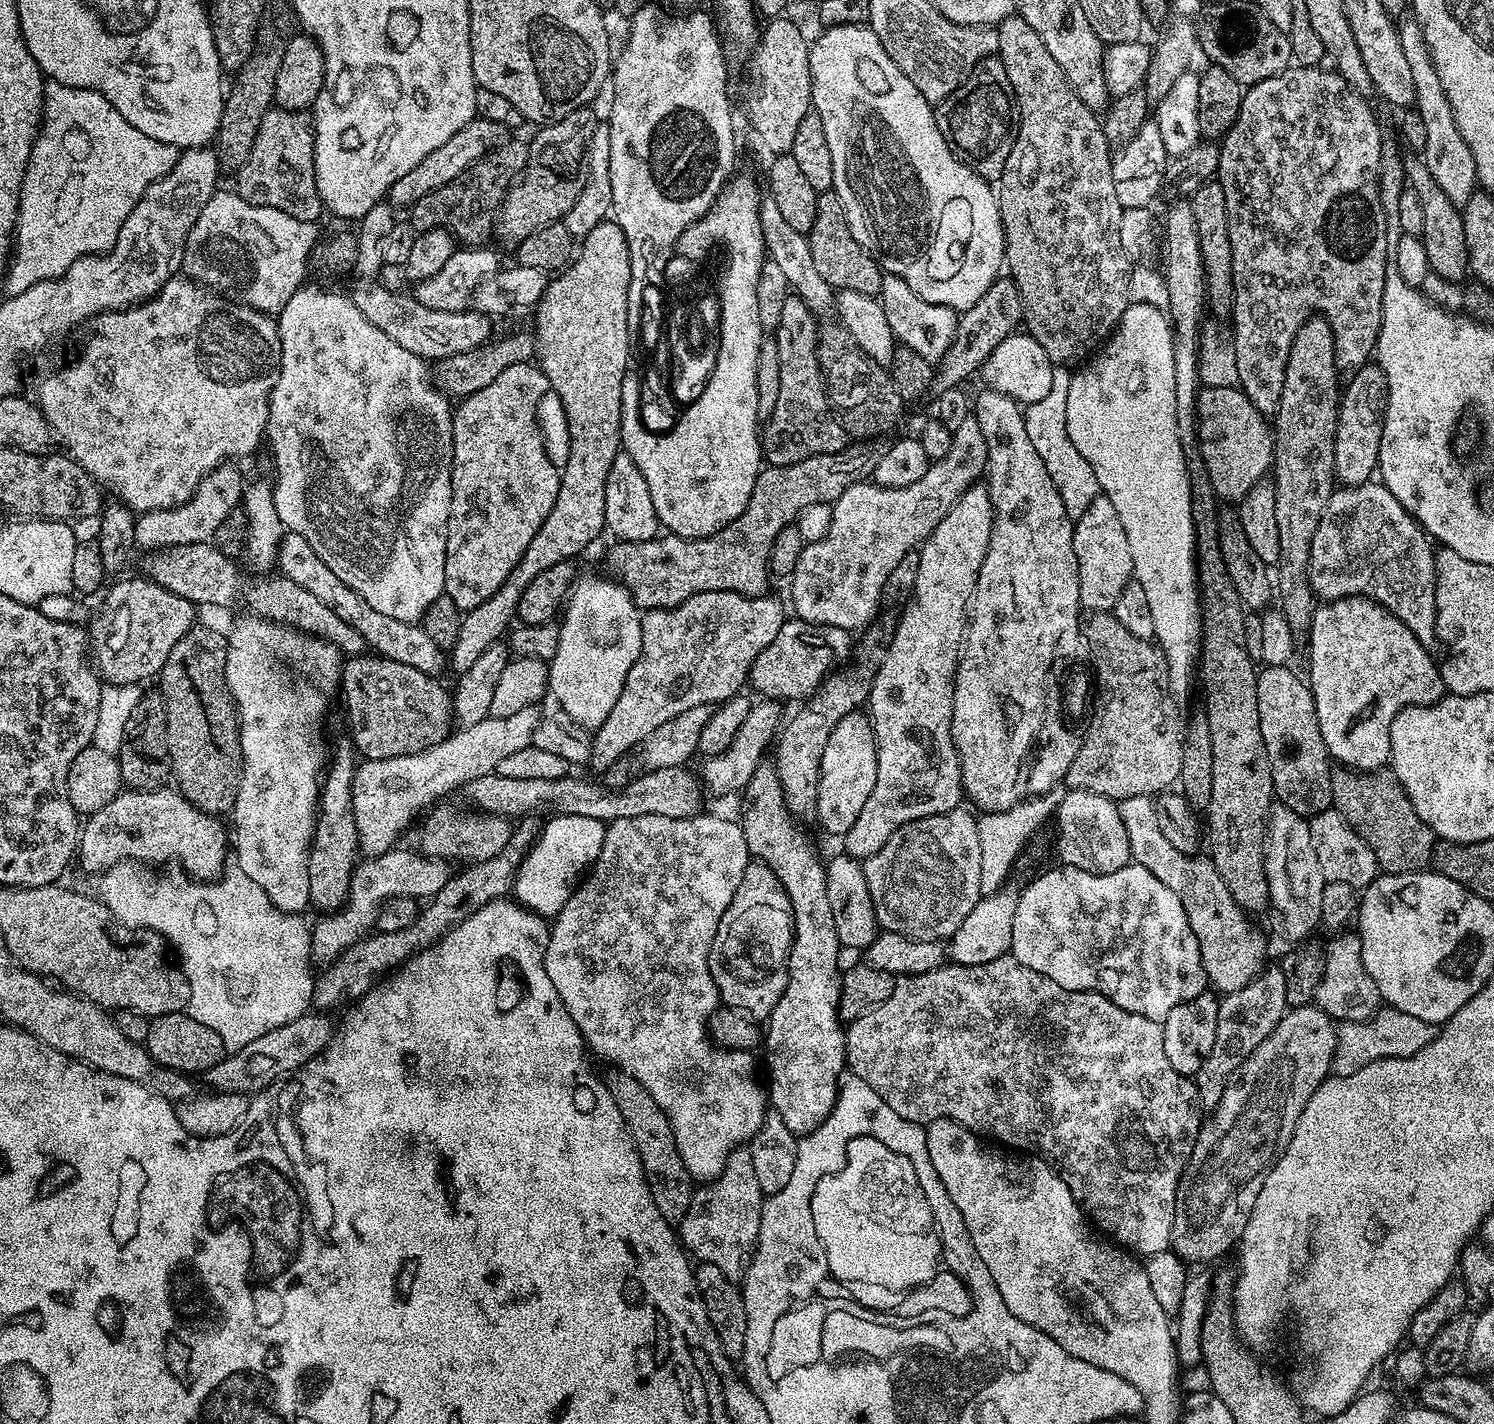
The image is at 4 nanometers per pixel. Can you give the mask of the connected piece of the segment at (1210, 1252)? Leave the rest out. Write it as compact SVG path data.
M1315 1003L1289 1007L1277 1028L1242 1061L1235 1075L1224 1086L1220 1101L1211 1109L1212 1116L1203 1121L1194 1150L1178 1182L1178 1194L1174 1206L1174 1230L1171 1251L1185 1264L1208 1264L1237 1247L1238 1241L1258 1194L1262 1182L1286 1150L1306 1102L1318 1090L1323 1080L1332 1072L1332 1058L1336 1053L1336 1029L1332 1017L1327 1016Z

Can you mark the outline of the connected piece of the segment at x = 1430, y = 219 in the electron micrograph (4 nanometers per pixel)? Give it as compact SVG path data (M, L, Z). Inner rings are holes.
M1416 162L1413 168L1411 166L1407 169L1406 184L1407 187L1414 190L1414 194L1418 194L1418 198L1422 202L1422 239L1426 248L1429 272L1438 274L1447 280L1463 281L1463 276L1467 277L1470 272L1463 211L1448 201L1446 194L1442 194L1438 182L1434 182L1430 170L1426 170L1426 166L1422 162Z

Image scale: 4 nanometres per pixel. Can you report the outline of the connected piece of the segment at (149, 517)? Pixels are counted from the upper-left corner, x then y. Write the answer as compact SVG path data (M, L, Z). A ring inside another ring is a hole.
M225 462L220 467L212 469L187 503L137 515L135 543L156 548L173 544L203 544L211 541L216 535L218 526L222 526L222 522L230 514L230 510L234 510L241 503L242 493L246 488L246 480L240 477L239 470L233 464L235 463Z

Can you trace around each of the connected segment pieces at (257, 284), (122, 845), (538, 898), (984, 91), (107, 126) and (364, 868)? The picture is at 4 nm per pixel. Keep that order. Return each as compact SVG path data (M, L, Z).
M217 190L206 202L206 206L202 206L194 226L188 232L184 243L183 275L246 308L254 308L265 314L278 314L305 283L304 268L306 272L312 249L321 239L316 227L313 221L299 220L282 210L247 204L235 190Z
M171 787L155 788L153 792L124 790L106 806L102 806L102 810L91 813L83 821L78 858L84 862L86 869L100 872L121 863L125 858L148 862L144 860L168 860L171 856L177 856L185 870L192 875L189 877L208 882L221 871L219 868L224 864L224 828L220 823L217 817L198 810L198 806L194 806L182 793Z
M556 814L551 817L553 820L549 824L543 825L542 831L536 837L535 844L526 854L526 858L520 864L520 870L516 874L516 883L514 885L514 896L517 896L528 908L533 908L542 916L555 918L566 906L566 902L572 897L576 890L578 881L587 873L592 864L598 858L604 841L605 821L598 818L586 818L585 816L566 816Z
M988 54L976 61L962 90L953 92L938 108L938 123L949 147L953 152L984 152L984 158L976 162L972 169L989 182L999 181L1006 158L1016 141L1018 113L1009 89L1010 78L1006 78L1006 66L1002 66L999 55Z
M49 79L44 85L42 123L19 190L20 202L55 202L62 190L64 176L156 176L161 180L170 174L180 154L181 149L175 148L173 144L158 142L158 138L150 138L150 134L142 134L142 130L130 126L130 122L118 114L118 110L101 92L66 86Z
M400 847L369 857L363 861L365 864L360 862L355 865L347 903L333 914L321 915L321 920L311 925L313 961L330 962L351 944L364 939L369 929L375 925L377 908L389 897L411 896L415 900L422 900L424 896L435 897L454 874L454 867L451 866L453 863L449 859L427 856L423 852L412 852Z

